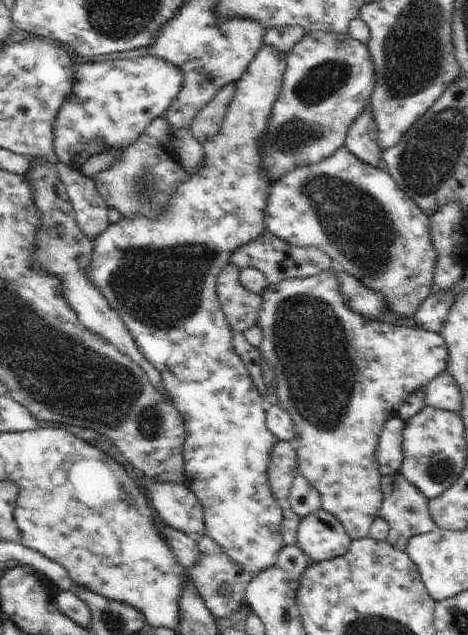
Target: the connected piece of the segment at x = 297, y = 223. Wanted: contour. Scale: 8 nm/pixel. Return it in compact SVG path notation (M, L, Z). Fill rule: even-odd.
M342 145L330 158L312 165L311 167L298 167L294 172L284 175L278 179L268 190L267 207L265 208L265 221L267 222L267 230L270 231L278 239L286 241L295 247L314 247L319 248L326 253L332 260L332 264L350 276L353 276L362 283L367 289L383 296L383 300L387 303L387 310L391 310L394 314L398 314L400 318L412 318L429 295L433 283L433 272L437 254L432 248L432 239L429 233L429 216L414 202L404 191L396 184L396 181L390 176L390 173L381 165L371 165L370 163L360 160L354 156L346 147Z

